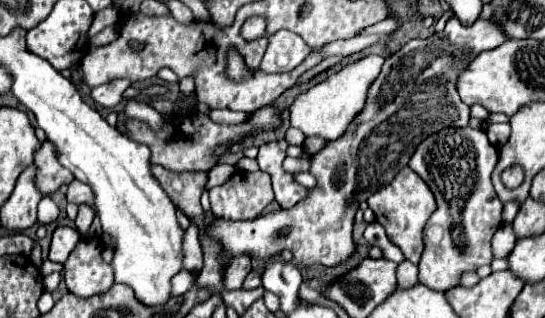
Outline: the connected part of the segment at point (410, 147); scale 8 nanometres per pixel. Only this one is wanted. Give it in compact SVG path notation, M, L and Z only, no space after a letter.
M452 16L446 22L446 28L442 32L422 40L410 40L400 52L388 56L384 60L380 76L368 90L366 108L356 116L350 130L340 140L328 142L324 150L312 156L310 172L316 176L318 186L310 190L306 200L298 202L298 206L290 210L270 212L248 222L216 220L214 224L210 224L208 232L222 246L226 264L230 264L232 258L242 254L256 260L268 260L280 254L284 248L290 250L296 262L304 266L310 266L314 262L322 266L336 266L336 264L348 262L348 258L356 252L356 244L352 240L352 222L360 202L368 200L374 194L374 190L390 184L394 180L394 174L398 174L398 170L408 164L418 142L422 142L426 136L440 132L442 128L448 128L448 126L454 126L454 128L468 126L470 108L458 98L458 92L454 90L454 78L458 78L458 70L462 70L462 66L466 66L470 58L476 58L484 50L494 50L496 46L502 46L506 40L508 36L504 34L502 26L494 20L478 20L474 22L474 26L462 26L458 18Z

